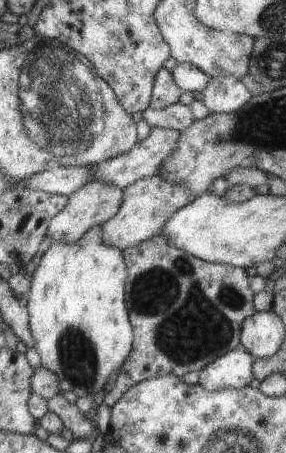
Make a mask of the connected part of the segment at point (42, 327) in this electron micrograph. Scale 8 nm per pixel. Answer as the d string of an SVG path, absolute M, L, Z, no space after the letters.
M98 225L89 228L71 243L51 242L41 254L30 275L29 297L26 299L28 328L39 354L40 365L59 378L60 391L73 391L76 397L93 396L103 388L109 374L124 363L132 344L132 327L125 307L124 285L126 267L122 250L103 242L103 230Z

